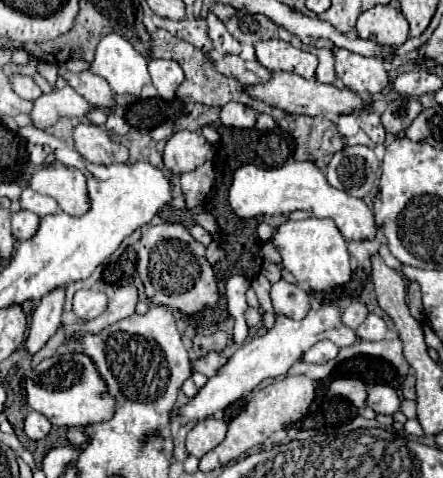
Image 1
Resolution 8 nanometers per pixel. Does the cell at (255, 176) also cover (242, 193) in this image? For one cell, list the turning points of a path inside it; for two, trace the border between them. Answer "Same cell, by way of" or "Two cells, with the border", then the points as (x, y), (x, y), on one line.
Same cell, by way of (248, 185)

